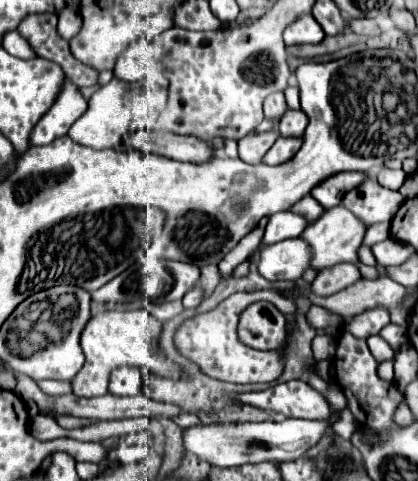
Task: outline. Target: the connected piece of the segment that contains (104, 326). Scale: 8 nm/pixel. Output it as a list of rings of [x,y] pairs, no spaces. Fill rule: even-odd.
[[[128,310],[128,312],[102,312],[98,316],[92,316],[92,320],[86,324],[80,344],[86,356],[86,364],[72,380],[74,394],[84,398],[96,398],[104,396],[108,392],[108,380],[114,368],[120,366],[146,366],[158,376],[168,376],[172,380],[182,378],[182,368],[166,358],[166,354],[158,346],[158,338],[162,332],[162,324],[154,320],[144,310]]]

